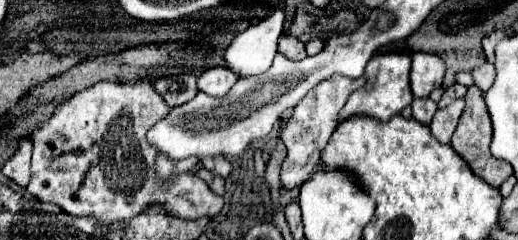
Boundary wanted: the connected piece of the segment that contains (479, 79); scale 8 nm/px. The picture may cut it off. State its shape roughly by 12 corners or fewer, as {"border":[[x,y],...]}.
{"border":[[494,64],[470,70],[474,84],[486,94],[494,82]]}

